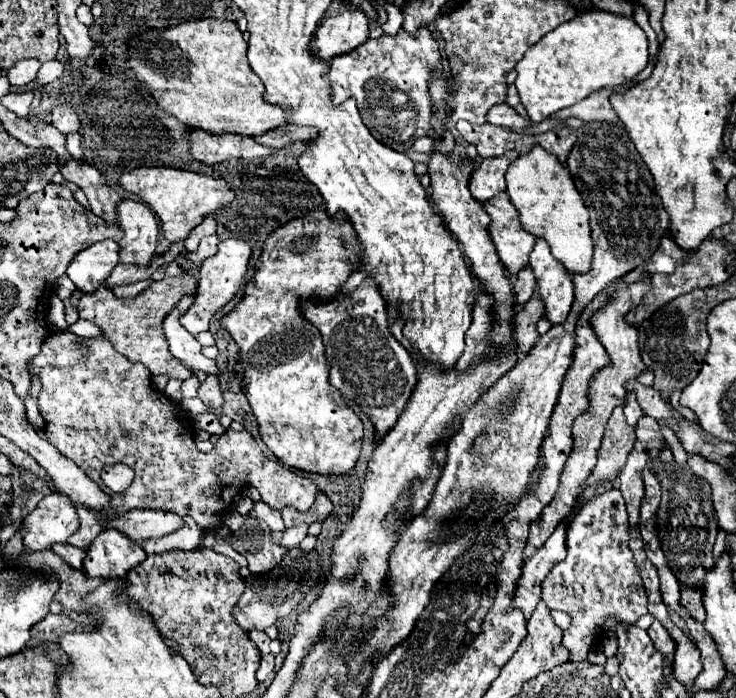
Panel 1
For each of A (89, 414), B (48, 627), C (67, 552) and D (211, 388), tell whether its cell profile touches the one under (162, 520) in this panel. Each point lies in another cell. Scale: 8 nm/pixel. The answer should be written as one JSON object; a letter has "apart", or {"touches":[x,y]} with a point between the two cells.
{"A":{"touches":[152,508]},"B":"apart","C":"apart","D":"apart"}

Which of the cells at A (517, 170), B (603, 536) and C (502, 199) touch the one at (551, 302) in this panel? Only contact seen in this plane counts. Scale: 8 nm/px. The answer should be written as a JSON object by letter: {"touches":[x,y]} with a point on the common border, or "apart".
{"A":{"touches":[555,257]},"B":"apart","C":{"touches":[531,250]}}

